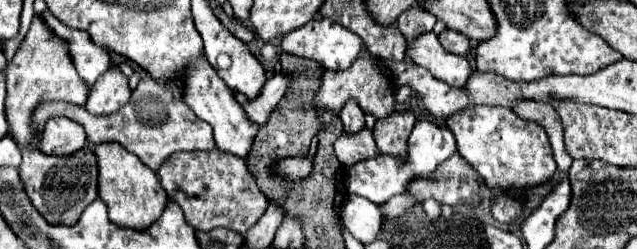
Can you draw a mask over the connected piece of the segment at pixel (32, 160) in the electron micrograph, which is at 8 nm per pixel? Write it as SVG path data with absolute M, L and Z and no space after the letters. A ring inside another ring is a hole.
M35 144L25 146L19 176L31 204L49 224L73 226L81 218L85 206L97 198L97 158L87 146L69 156L49 156Z

